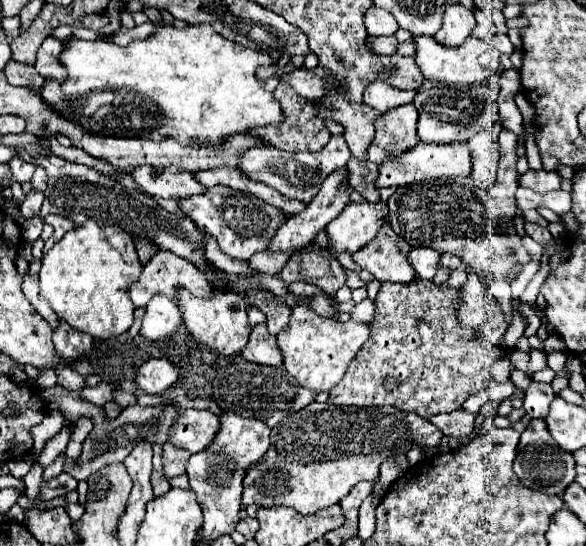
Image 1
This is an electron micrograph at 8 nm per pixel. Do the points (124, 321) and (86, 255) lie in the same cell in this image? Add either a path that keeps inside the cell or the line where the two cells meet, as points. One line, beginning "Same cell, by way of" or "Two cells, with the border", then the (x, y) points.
Same cell, by way of (109, 287)

